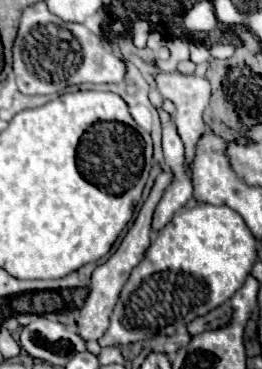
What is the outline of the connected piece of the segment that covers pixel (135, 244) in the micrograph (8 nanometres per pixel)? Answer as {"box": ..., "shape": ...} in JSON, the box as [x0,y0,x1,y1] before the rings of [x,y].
{"box":[77,170,171,342],"shape":[[[163,170],[153,188],[151,188],[151,194],[147,198],[147,202],[143,204],[143,208],[139,210],[133,226],[129,228],[129,232],[125,234],[121,246],[117,248],[117,252],[105,262],[105,264],[99,264],[95,270],[93,270],[93,276],[91,276],[91,288],[89,288],[89,296],[83,304],[83,308],[79,310],[79,318],[77,318],[77,334],[87,342],[87,340],[99,340],[107,328],[109,328],[109,316],[113,312],[113,306],[119,298],[119,292],[123,288],[123,284],[127,282],[131,270],[141,262],[145,250],[149,248],[149,236],[151,236],[151,220],[153,220],[153,212],[155,212],[155,206],[163,194],[163,190],[167,188],[167,184],[171,182],[171,172],[169,170]]]}

